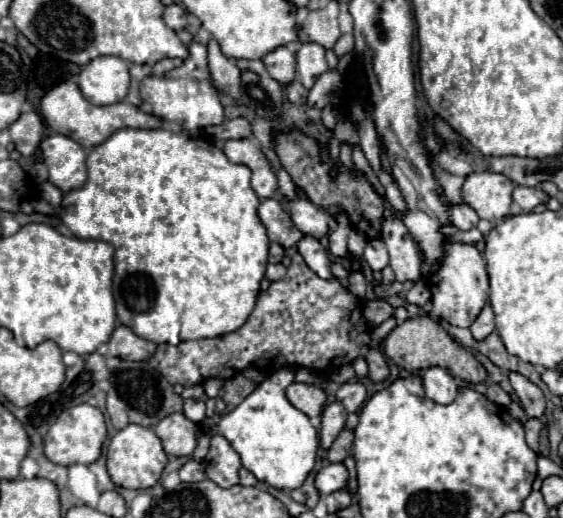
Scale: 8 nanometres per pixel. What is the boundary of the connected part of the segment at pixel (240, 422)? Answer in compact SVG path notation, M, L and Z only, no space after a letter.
M291 367L275 371L263 383L259 383L241 405L237 405L217 423L219 433L239 453L245 469L249 469L259 481L287 491L303 485L305 477L315 467L319 447L318 432L309 423L309 417L295 409L285 397L285 389L293 381L295 371Z

